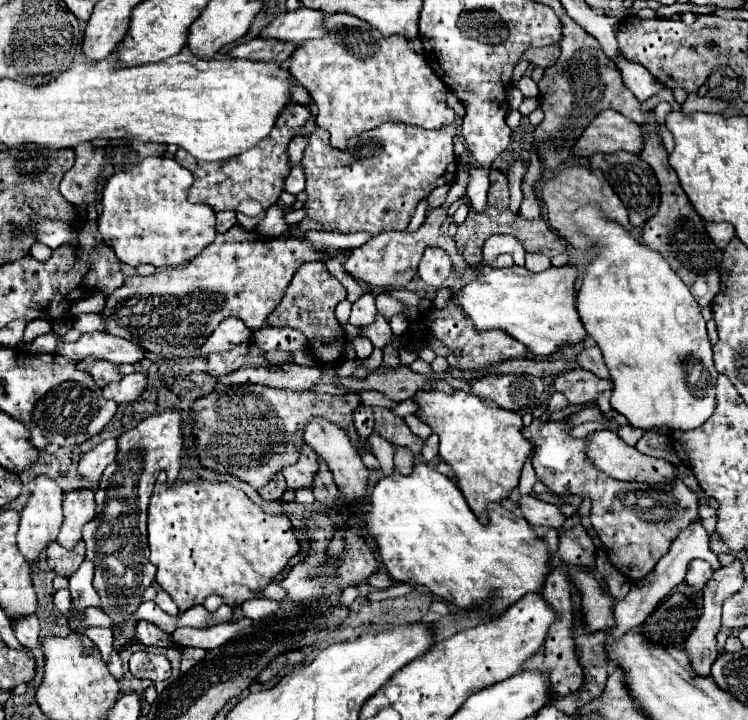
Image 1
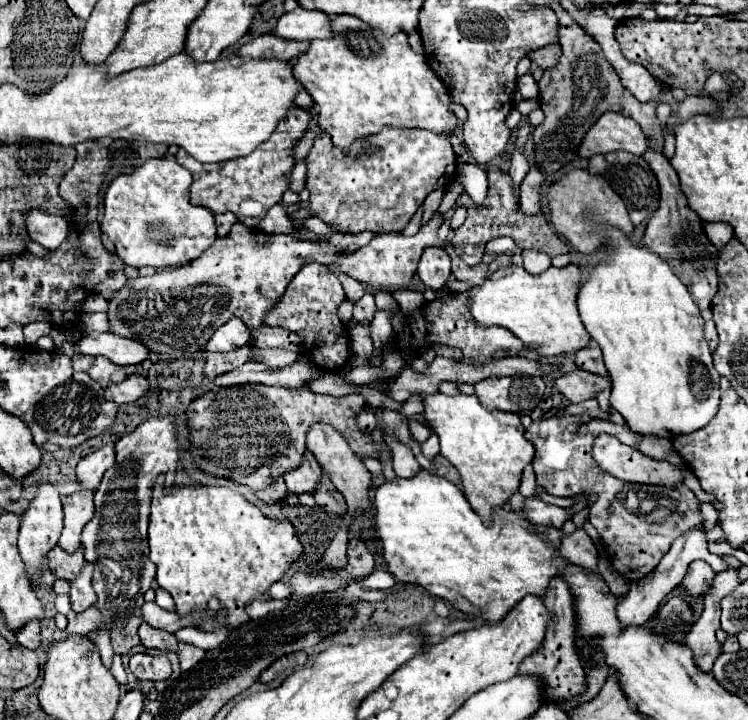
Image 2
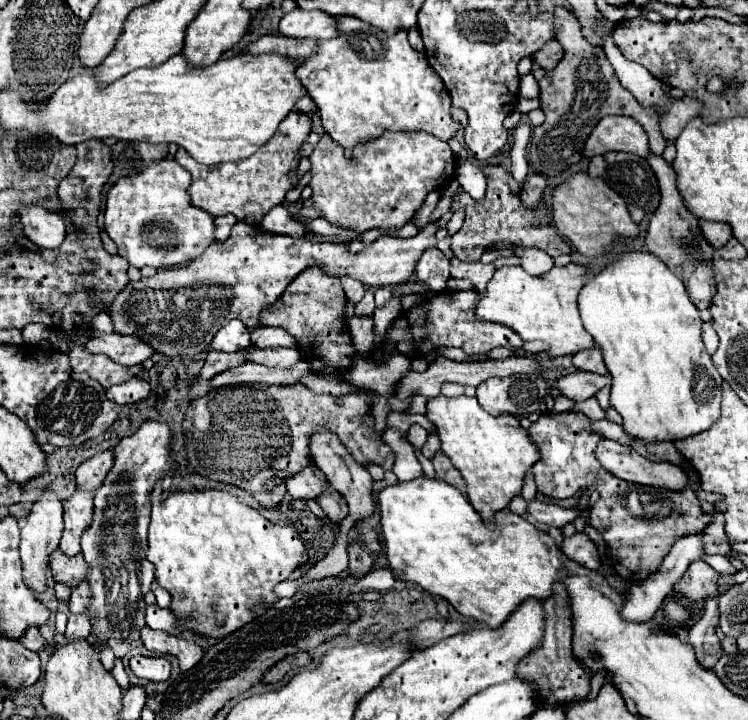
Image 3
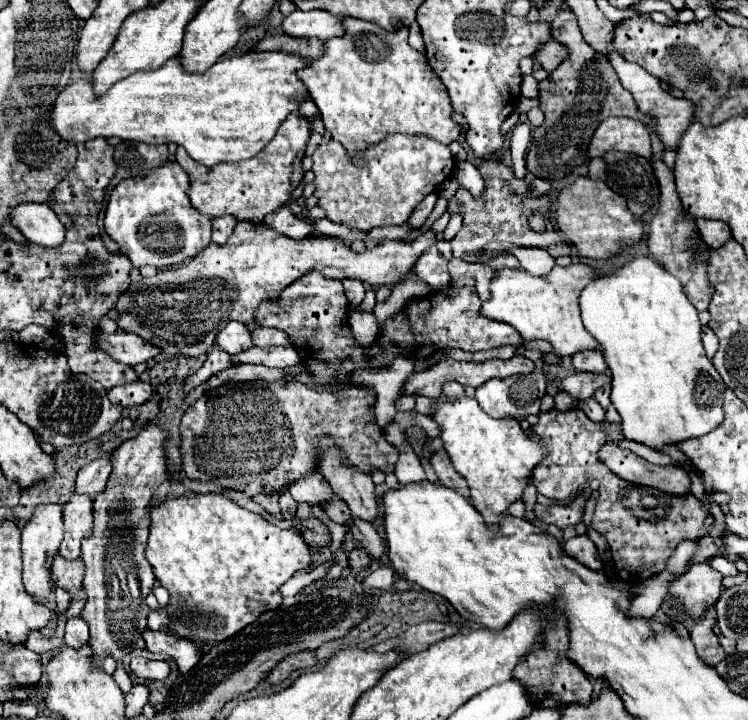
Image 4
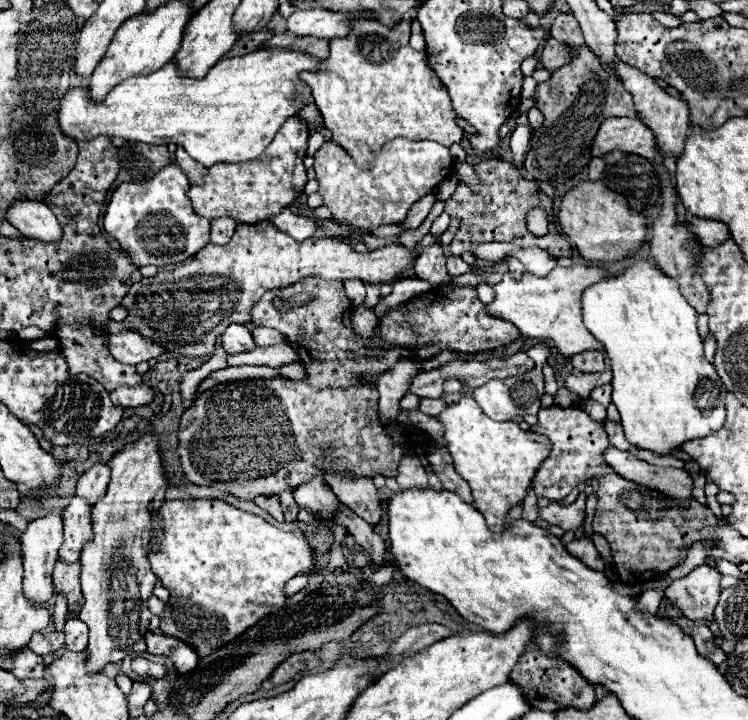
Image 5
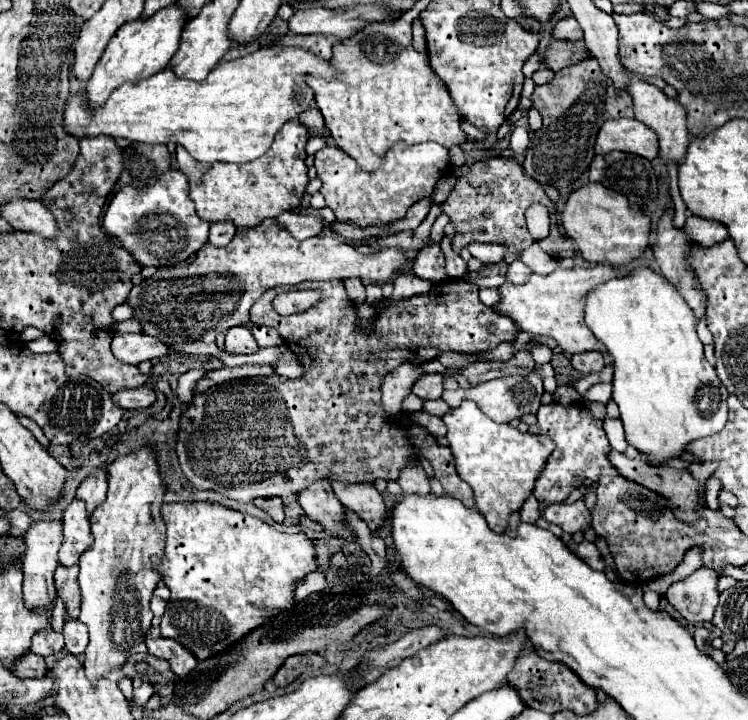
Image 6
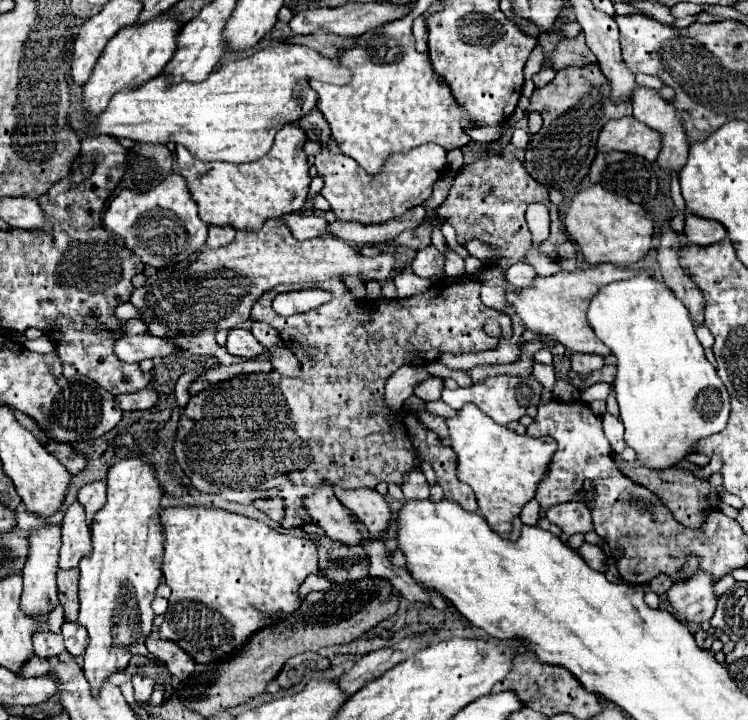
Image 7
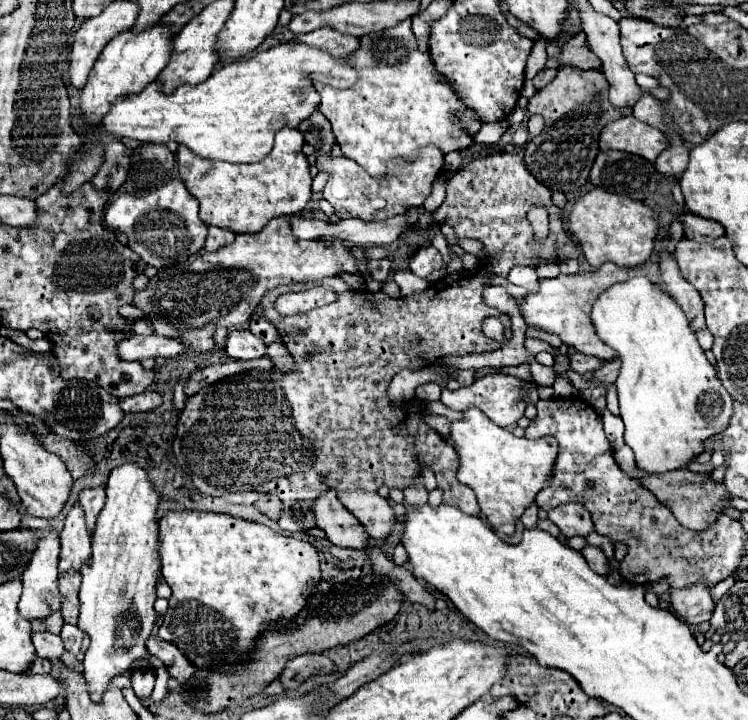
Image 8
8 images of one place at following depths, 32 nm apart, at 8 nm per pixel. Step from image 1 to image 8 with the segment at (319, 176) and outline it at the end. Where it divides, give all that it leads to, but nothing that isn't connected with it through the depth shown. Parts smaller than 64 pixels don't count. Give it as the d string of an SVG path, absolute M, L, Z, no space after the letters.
M424 146L414 154L414 160L394 158L388 166L388 176L372 178L364 168L360 168L354 160L346 156L318 156L316 168L320 172L328 172L328 182L322 190L324 198L334 206L334 214L342 220L358 218L364 222L382 222L386 218L404 214L410 208L422 206L430 196L432 182L438 178L442 170L444 154L440 148Z

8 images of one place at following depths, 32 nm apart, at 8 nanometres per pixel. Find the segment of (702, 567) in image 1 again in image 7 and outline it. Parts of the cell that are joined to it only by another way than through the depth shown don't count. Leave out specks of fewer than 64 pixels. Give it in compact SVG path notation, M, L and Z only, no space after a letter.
M698 570L684 582L676 582L670 586L668 602L674 606L678 616L690 624L708 622L714 616L718 596L714 592L714 580L708 572Z

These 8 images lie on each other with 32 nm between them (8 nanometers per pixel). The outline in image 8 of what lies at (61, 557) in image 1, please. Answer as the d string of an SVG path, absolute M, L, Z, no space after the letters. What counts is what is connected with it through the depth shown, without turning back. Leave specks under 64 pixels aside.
M66 572L58 576L60 584L60 600L62 600L62 616L64 622L76 624L78 620L78 590L80 590L80 574L78 572Z

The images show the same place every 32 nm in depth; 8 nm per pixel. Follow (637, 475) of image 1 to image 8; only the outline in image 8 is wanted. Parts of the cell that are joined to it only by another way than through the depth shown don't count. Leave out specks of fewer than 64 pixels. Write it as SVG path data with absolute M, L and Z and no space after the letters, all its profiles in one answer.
M680 468L664 474L650 474L644 470L640 472L642 472L642 478L636 478L636 480L644 488L648 488L664 506L668 506L674 512L676 520L686 528L692 528L692 530L708 528L708 524L712 524L716 516L728 506L726 498L730 494L724 488L724 484L714 484L712 478L706 474L696 474L696 472L690 472L688 468Z

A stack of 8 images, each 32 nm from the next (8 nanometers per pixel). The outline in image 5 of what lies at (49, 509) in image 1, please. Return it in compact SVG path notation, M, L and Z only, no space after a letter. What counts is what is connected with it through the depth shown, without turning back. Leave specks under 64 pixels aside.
M48 510L44 516L32 520L22 534L22 560L24 560L24 594L34 604L46 604L54 596L52 568L58 560L58 548L62 544L62 516L60 510Z

